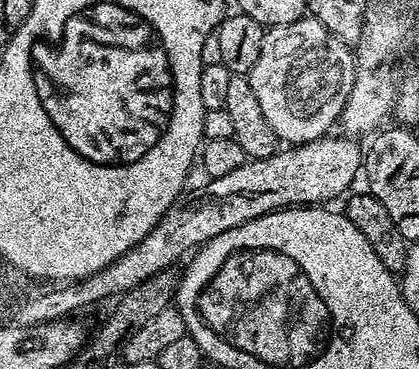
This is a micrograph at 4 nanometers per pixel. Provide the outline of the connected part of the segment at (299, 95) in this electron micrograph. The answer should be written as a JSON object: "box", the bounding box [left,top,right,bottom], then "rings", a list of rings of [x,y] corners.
{"box":[250,16,356,144],"rings":[[[314,16],[298,18],[293,24],[272,26],[261,40],[261,56],[257,56],[257,64],[253,64],[250,80],[253,92],[261,103],[261,112],[265,112],[265,120],[269,120],[269,128],[283,144],[298,144],[317,141],[328,133],[332,125],[338,123],[345,104],[353,92],[355,83],[356,55],[351,55],[352,47],[341,41],[337,35],[331,34],[325,24],[321,24]]]}

